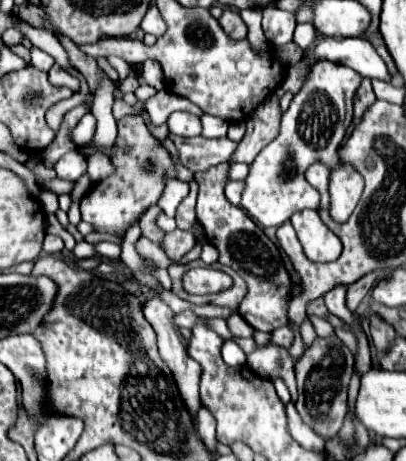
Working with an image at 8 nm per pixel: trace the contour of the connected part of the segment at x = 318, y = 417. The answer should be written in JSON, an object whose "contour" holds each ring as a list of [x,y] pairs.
{"contour":[[[334,335],[328,339],[314,339],[314,343],[306,349],[304,357],[296,361],[296,381],[298,381],[298,403],[296,409],[306,425],[310,425],[316,433],[330,439],[344,425],[348,413],[348,383],[354,369],[352,351]]]}

